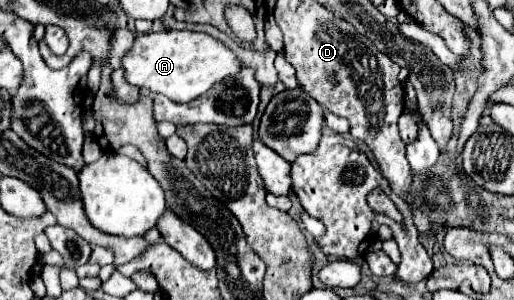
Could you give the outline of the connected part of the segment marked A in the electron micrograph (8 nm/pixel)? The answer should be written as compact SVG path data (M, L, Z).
M163 31L137 35L133 47L123 55L125 81L139 89L163 93L175 103L189 103L217 81L239 73L241 63L233 53L207 33L195 31Z

